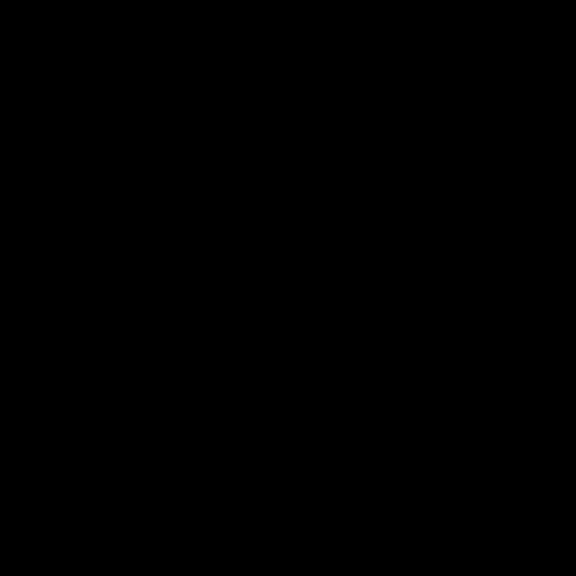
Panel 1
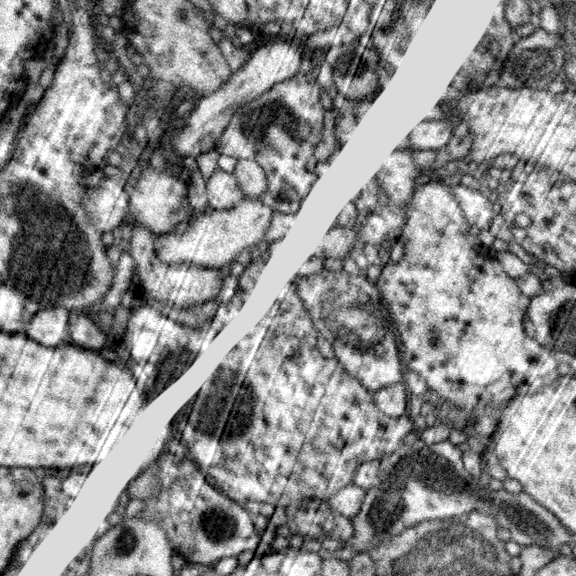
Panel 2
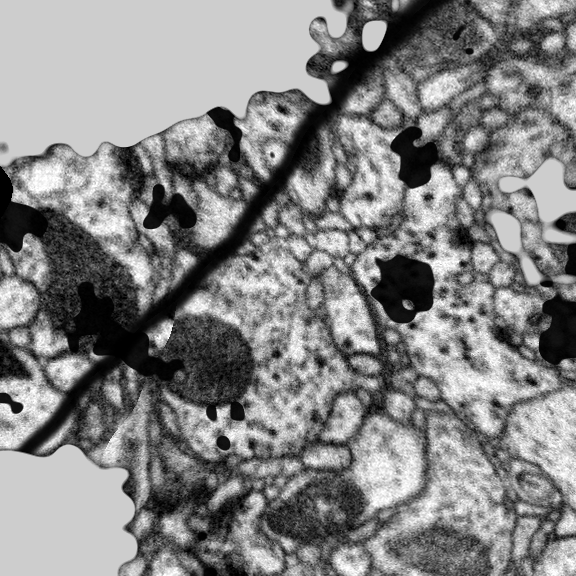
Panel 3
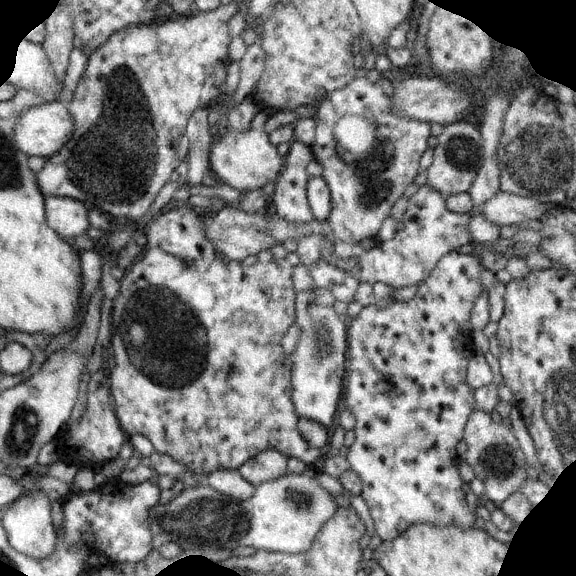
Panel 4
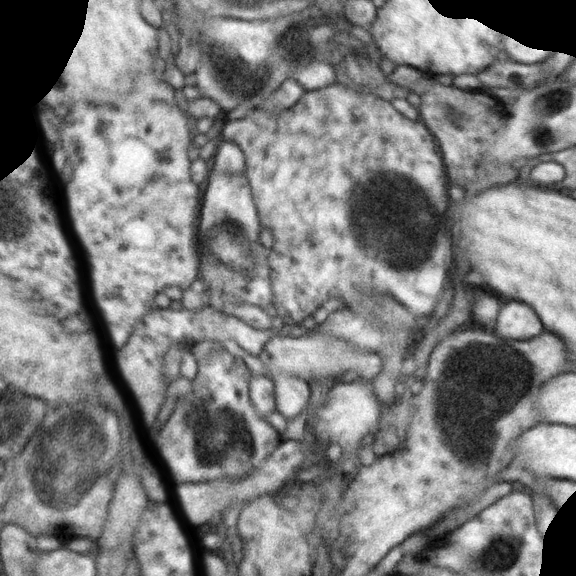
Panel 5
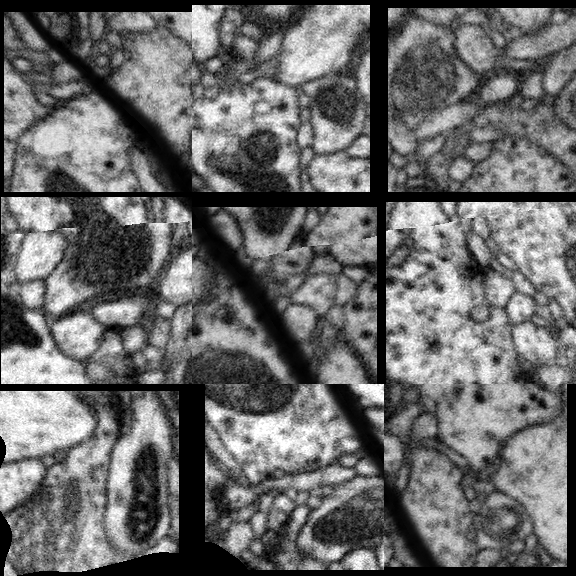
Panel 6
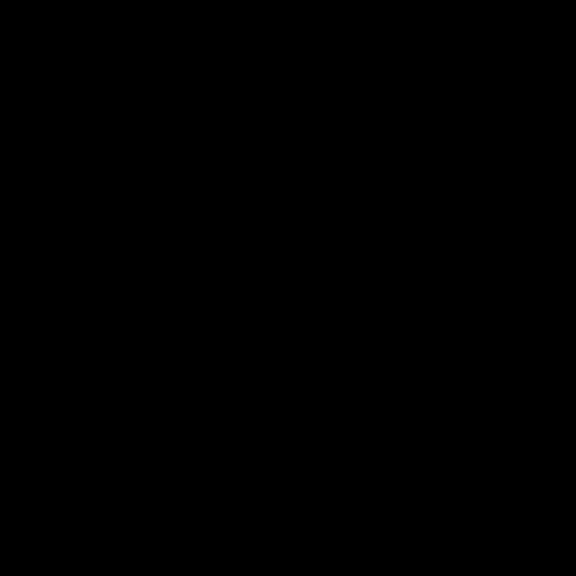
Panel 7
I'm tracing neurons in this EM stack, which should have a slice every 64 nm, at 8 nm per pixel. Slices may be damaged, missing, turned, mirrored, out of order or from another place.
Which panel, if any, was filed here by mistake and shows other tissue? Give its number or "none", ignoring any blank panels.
none

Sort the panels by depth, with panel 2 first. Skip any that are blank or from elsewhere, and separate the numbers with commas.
2, 5, 4, 3, 6

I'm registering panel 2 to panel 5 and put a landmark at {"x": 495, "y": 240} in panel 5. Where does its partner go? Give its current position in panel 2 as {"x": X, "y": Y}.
{"x": 96, "y": 397}

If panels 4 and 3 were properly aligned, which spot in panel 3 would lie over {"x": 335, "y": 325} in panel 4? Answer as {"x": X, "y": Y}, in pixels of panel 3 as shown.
{"x": 343, "y": 273}

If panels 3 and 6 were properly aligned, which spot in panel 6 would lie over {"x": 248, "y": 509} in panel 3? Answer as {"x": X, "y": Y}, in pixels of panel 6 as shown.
{"x": 294, "y": 524}

